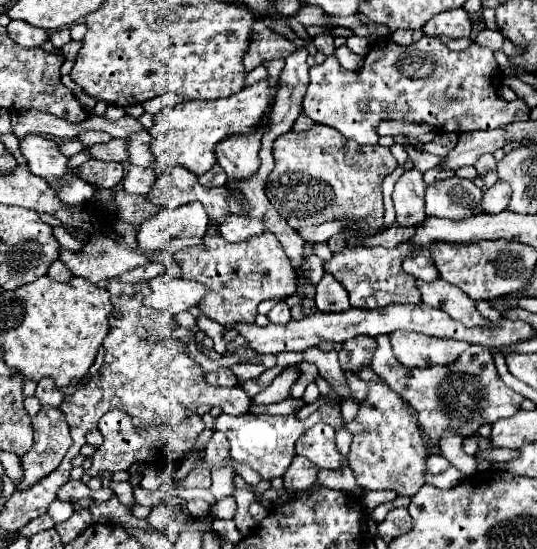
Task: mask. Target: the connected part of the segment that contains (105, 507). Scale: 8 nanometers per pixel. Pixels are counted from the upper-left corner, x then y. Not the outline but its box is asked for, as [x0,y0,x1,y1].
[89,497,155,531]

